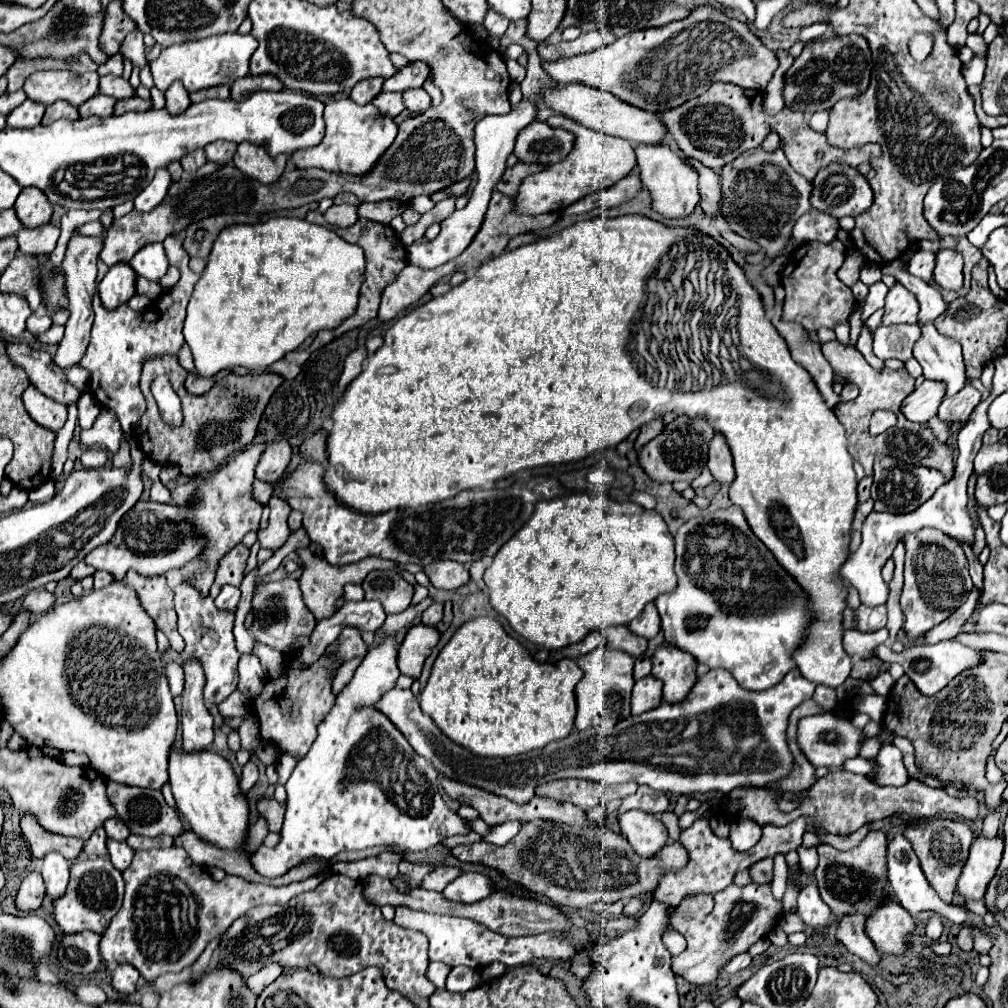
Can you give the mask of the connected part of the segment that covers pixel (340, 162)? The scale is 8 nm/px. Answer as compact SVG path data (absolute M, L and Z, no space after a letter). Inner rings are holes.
M350 97L332 101L324 109L324 121L326 121L326 135L324 141L318 147L296 151L292 155L292 161L298 169L308 167L320 167L330 173L350 173L350 175L366 175L376 165L376 159L394 143L396 137L396 123L392 117L382 115L372 103L368 105L356 105Z

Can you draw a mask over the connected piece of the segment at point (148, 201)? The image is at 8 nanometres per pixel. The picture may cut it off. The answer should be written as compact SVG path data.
M168 169L156 171L152 183L134 199L134 209L136 209L136 211L142 211L142 213L152 211L152 209L164 199L170 183L172 183L172 179L170 179Z

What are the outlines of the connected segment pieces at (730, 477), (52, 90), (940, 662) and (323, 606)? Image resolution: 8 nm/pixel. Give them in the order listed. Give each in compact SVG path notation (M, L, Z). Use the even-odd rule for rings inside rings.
M716 433L710 441L708 467L718 483L732 483L734 481L732 453L730 453L730 447L726 445L726 439L720 433Z
M38 71L24 83L28 99L52 105L58 99L80 107L84 101L98 93L98 73L74 73L74 71Z
M956 639L952 641L940 641L936 645L912 645L906 647L902 653L892 653L888 655L888 661L896 661L904 667L906 675L910 677L910 681L916 685L916 689L922 695L936 695L936 691L944 689L956 675L960 675L962 671L968 671L972 667L978 667L984 661L982 651L974 651L962 643L958 643Z
M300 547L300 549L296 549L296 553L298 553L298 557L302 559L302 561L308 561L306 563L306 567L304 567L304 571L302 571L302 577L300 577L300 591L302 591L302 597L304 597L304 603L306 603L306 607L314 613L314 617L320 621L320 619L324 619L324 617L328 617L328 615L334 615L336 611L338 611L338 605L336 605L336 601L344 595L342 593L342 589L344 589L344 585L348 585L348 583L362 583L364 581L364 577L370 573L370 571L374 571L374 569L396 569L398 571L398 565L394 563L394 561L384 561L384 559L364 559L364 561L358 561L358 563L352 563L352 565L330 565L324 557L318 557L318 555L314 555L312 551L310 551L310 547Z

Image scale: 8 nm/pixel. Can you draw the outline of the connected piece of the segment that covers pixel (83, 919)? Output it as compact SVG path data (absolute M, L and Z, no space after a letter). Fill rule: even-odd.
M96 857L76 861L70 867L70 883L66 893L60 899L54 899L54 921L58 923L62 933L80 933L86 929L104 933L112 917L122 907L122 897L124 897L122 873L112 867L110 859Z

